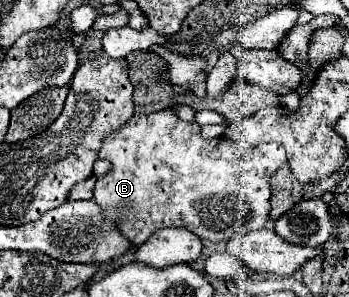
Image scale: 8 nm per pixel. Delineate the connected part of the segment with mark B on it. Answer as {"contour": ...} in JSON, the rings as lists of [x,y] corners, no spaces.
{"contour":[[[172,108],[130,118],[126,126],[102,140],[100,158],[112,162],[112,168],[96,182],[94,200],[110,220],[118,222],[122,234],[134,246],[142,246],[156,230],[170,226],[186,228],[198,238],[210,242],[222,242],[230,238],[230,234],[246,234],[266,228],[270,214],[268,180],[274,170],[286,164],[284,150],[276,142],[242,146],[242,142],[230,142],[226,136],[202,138],[200,124],[182,122]]]}

